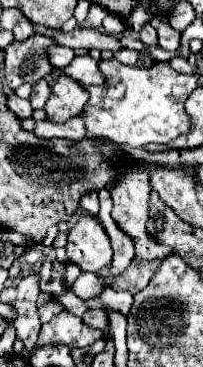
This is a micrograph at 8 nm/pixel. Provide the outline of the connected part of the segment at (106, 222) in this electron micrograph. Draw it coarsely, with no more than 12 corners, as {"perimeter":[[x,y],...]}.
{"perimeter":[[110,190],[98,192],[100,218],[114,248],[110,274],[102,278],[104,288],[134,258],[134,244],[111,217]]}

